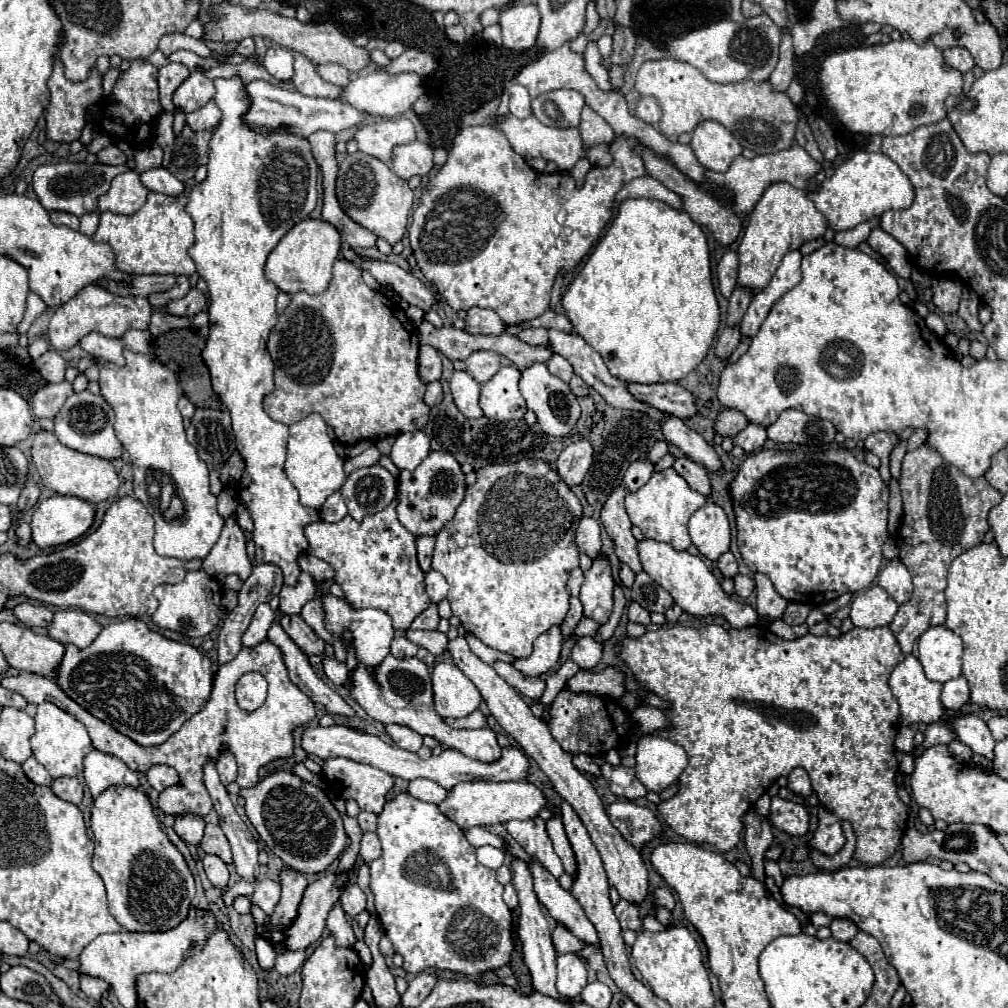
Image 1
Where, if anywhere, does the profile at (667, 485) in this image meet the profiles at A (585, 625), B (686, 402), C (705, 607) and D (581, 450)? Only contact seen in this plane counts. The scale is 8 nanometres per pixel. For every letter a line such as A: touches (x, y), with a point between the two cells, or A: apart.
A: apart
B: apart
C: touches (665, 542)
D: apart

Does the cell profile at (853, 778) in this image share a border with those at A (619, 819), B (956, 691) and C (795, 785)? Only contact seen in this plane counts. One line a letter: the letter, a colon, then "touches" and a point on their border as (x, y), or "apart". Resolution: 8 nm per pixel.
A: touches (659, 818)
B: apart
C: touches (805, 771)

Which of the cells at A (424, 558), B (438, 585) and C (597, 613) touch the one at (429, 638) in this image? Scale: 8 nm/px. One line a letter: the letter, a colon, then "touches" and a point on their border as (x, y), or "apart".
A: apart
B: apart
C: apart

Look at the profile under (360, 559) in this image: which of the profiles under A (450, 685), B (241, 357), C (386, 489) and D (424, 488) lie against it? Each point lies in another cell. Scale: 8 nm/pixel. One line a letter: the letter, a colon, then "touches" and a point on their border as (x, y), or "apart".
A: apart
B: touches (305, 534)
C: touches (371, 514)
D: touches (401, 523)

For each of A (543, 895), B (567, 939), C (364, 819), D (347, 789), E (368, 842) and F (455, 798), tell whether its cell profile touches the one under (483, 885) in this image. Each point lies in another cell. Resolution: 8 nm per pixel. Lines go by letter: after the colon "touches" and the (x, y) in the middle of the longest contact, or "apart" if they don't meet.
A: apart
B: apart
C: touches (376, 822)
D: touches (382, 807)
E: touches (380, 846)
F: touches (449, 818)

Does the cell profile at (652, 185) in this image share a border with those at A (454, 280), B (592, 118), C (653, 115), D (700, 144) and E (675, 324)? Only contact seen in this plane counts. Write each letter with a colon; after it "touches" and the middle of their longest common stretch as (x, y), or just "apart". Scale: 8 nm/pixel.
A: touches (624, 186)
B: apart
C: apart
D: apart
E: touches (651, 197)

